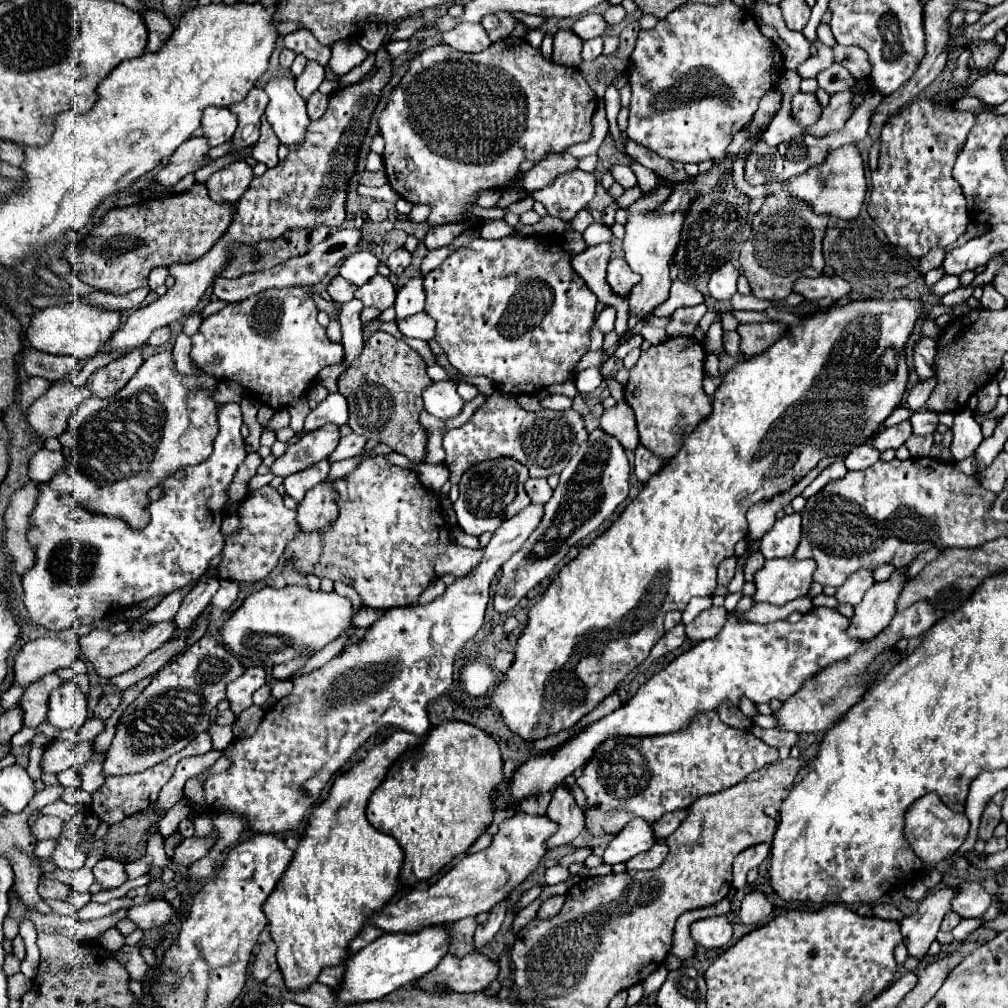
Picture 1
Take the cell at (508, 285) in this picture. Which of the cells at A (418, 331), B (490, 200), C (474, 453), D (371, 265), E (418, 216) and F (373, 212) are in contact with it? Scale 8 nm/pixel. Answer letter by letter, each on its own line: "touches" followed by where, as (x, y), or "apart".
A: touches (434, 320)
B: apart
C: touches (506, 393)
D: apart
E: apart
F: apart

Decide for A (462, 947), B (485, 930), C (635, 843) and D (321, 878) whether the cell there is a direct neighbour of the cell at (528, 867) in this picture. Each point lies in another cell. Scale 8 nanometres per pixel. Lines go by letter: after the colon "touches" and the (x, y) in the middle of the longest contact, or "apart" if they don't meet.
A: touches (463, 918)
B: touches (497, 904)
C: apart
D: touches (377, 911)

